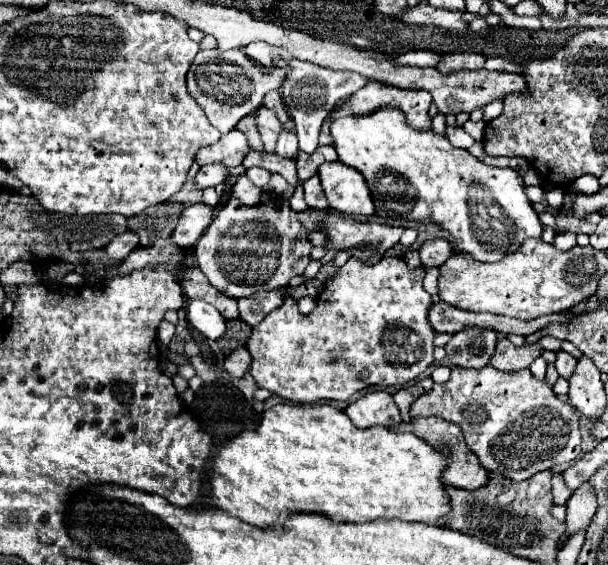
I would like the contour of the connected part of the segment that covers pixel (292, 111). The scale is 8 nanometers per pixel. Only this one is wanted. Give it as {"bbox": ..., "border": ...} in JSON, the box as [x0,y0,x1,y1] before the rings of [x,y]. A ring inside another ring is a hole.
{"bbox":[246,42,372,154],"border":[[[252,42],[246,46],[246,54],[260,66],[272,68],[274,60],[284,60],[288,64],[288,72],[286,78],[280,86],[280,96],[288,108],[288,114],[292,116],[292,122],[296,124],[296,134],[298,134],[298,142],[300,142],[300,150],[312,154],[318,148],[318,134],[320,134],[320,126],[324,122],[324,118],[330,114],[330,110],[340,102],[350,98],[350,94],[358,88],[362,88],[364,84],[372,82],[370,78],[358,76],[354,72],[334,72],[328,68],[318,68],[316,64],[310,62],[300,62],[294,60],[288,52],[284,52],[282,48],[264,44],[264,42]]]}

